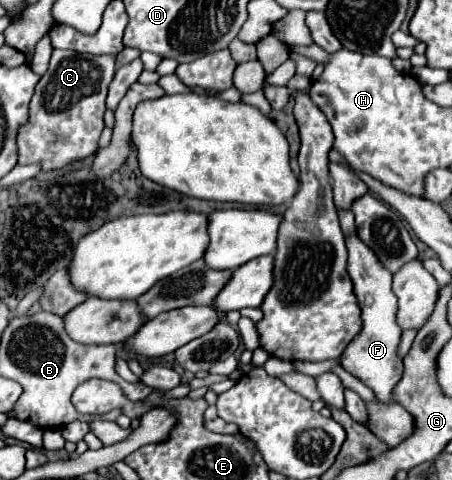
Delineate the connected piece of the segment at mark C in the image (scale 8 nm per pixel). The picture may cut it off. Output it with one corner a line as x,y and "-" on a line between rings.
54,49
50,67
38,81
28,105
28,121
18,129
18,163
36,163
42,173
50,173
84,161
96,153
98,139
104,129
104,99
114,73
114,55
102,57

